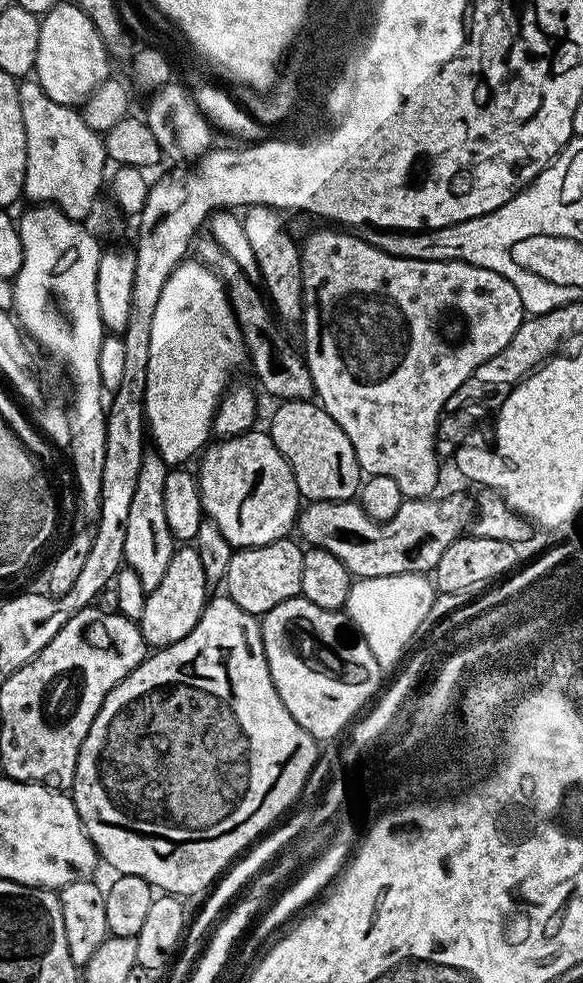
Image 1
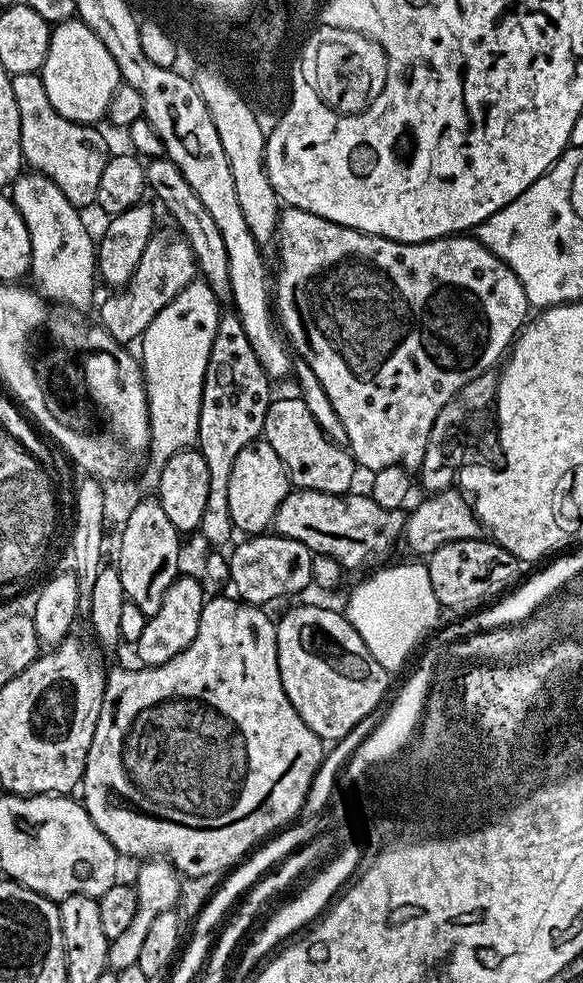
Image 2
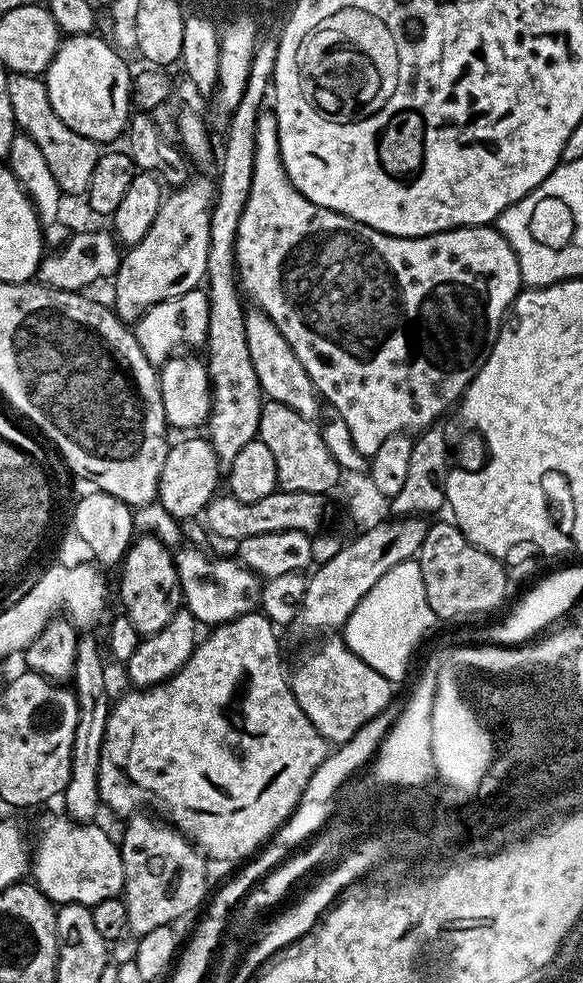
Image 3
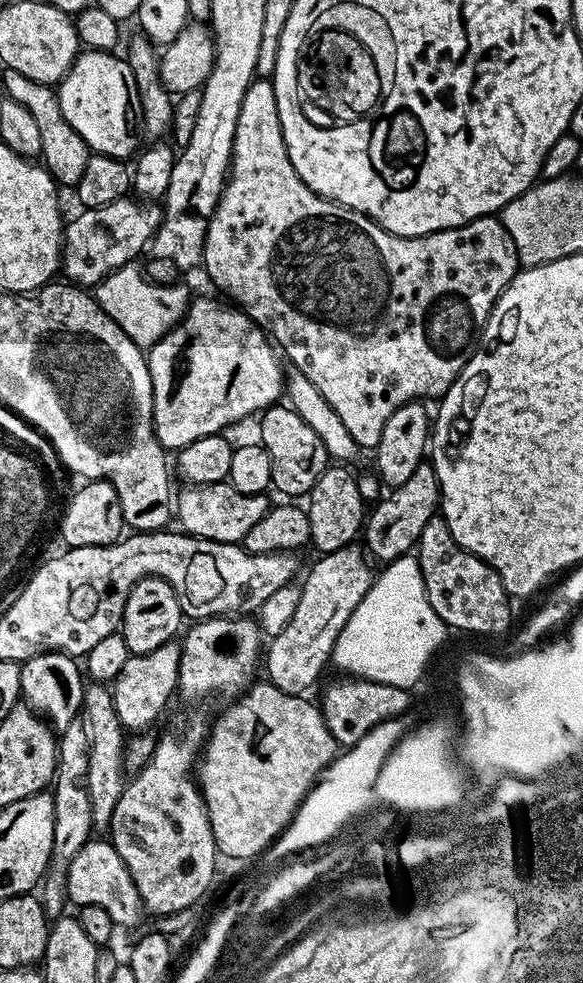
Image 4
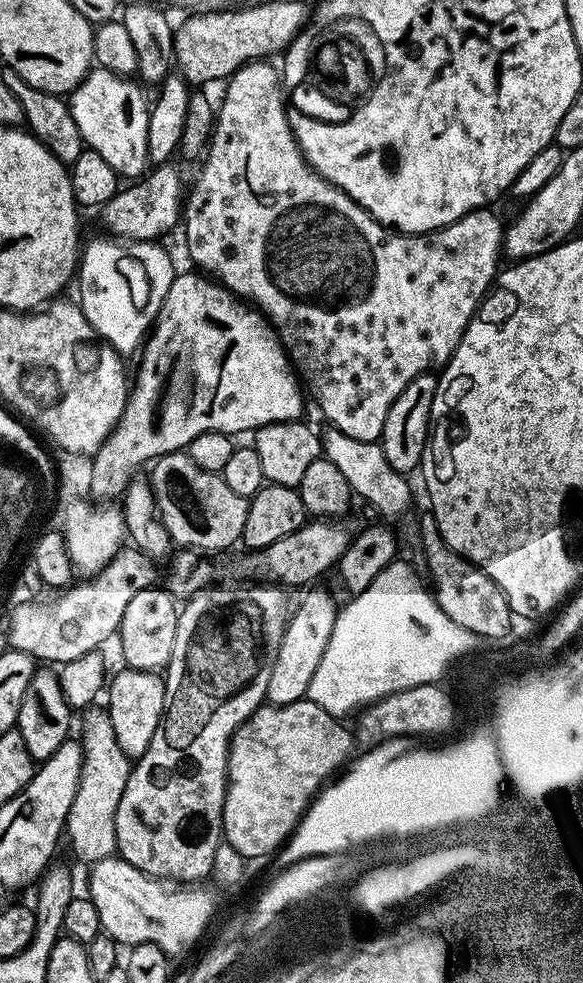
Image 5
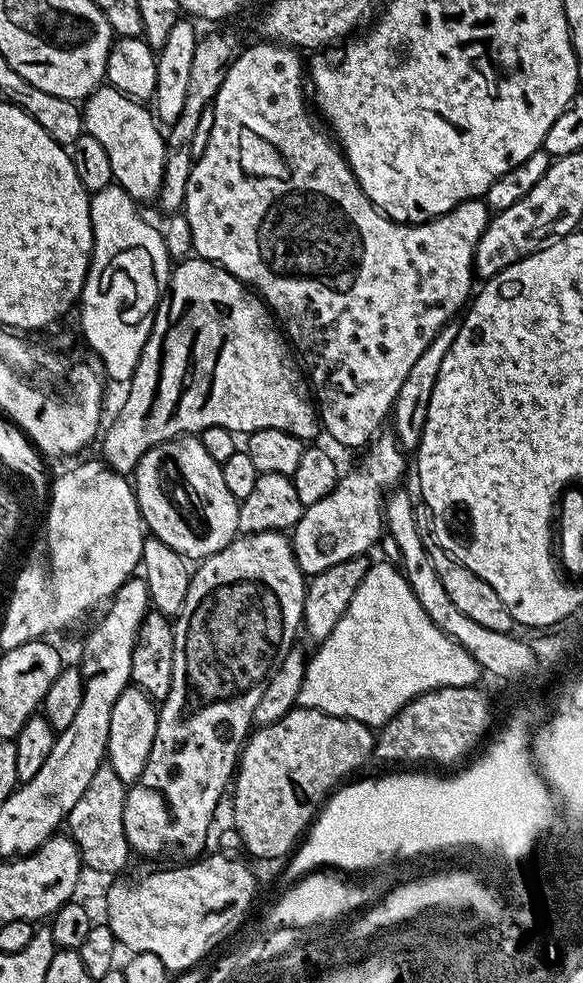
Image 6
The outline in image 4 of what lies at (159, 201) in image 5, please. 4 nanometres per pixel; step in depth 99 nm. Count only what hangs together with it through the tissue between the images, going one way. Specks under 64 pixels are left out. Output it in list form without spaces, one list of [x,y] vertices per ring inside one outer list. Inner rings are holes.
[[[123,196],[96,208],[85,209],[64,228],[61,244],[61,269],[71,283],[92,288],[108,275],[128,263],[133,263],[156,235],[157,226],[163,220],[163,207],[155,201],[137,200]]]

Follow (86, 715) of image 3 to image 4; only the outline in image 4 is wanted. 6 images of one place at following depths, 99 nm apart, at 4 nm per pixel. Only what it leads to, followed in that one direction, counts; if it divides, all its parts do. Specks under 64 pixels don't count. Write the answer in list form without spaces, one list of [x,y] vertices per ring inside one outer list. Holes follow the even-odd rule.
[[[78,718],[74,722],[70,722],[70,726],[66,726],[59,733],[58,751],[56,754],[56,774],[54,777],[54,787],[51,789],[52,801],[54,802],[54,846],[52,847],[52,861],[48,864],[47,873],[42,881],[42,889],[44,888],[42,903],[45,912],[52,918],[61,915],[65,911],[64,904],[66,905],[66,893],[68,891],[68,867],[70,866],[70,862],[74,862],[78,850],[82,850],[82,846],[88,843],[94,832],[90,794],[87,792],[87,771],[90,763],[90,748],[90,738],[88,737],[87,726],[83,719]]]

